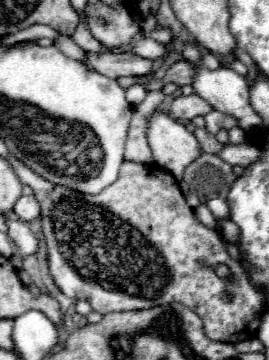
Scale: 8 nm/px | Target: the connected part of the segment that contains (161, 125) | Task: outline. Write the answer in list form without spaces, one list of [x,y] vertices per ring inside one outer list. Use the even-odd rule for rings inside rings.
[[[156,112],[150,118],[148,142],[156,164],[166,166],[176,178],[180,178],[182,170],[202,154],[196,136],[164,112]]]

